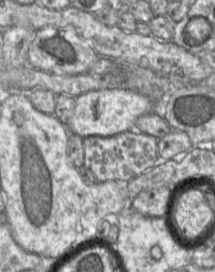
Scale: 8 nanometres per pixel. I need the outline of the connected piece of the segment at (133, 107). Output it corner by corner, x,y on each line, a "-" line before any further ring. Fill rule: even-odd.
111,88
90,91
76,98
72,117
67,122
69,133
82,138
89,136
110,137
130,130
135,130
136,120
153,112
155,104
146,96
126,88

